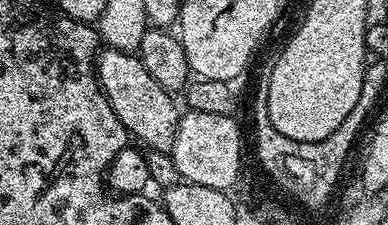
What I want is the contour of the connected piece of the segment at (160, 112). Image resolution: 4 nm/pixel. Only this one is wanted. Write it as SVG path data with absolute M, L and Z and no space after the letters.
M110 47L104 48L98 54L95 71L105 99L109 99L109 107L113 107L113 115L121 119L128 134L134 140L136 137L140 141L136 142L148 150L170 153L177 135L181 109L175 106L175 101L171 98L174 96L168 89L161 87L161 83L157 83L157 79L145 71L145 63L141 63L139 56Z

